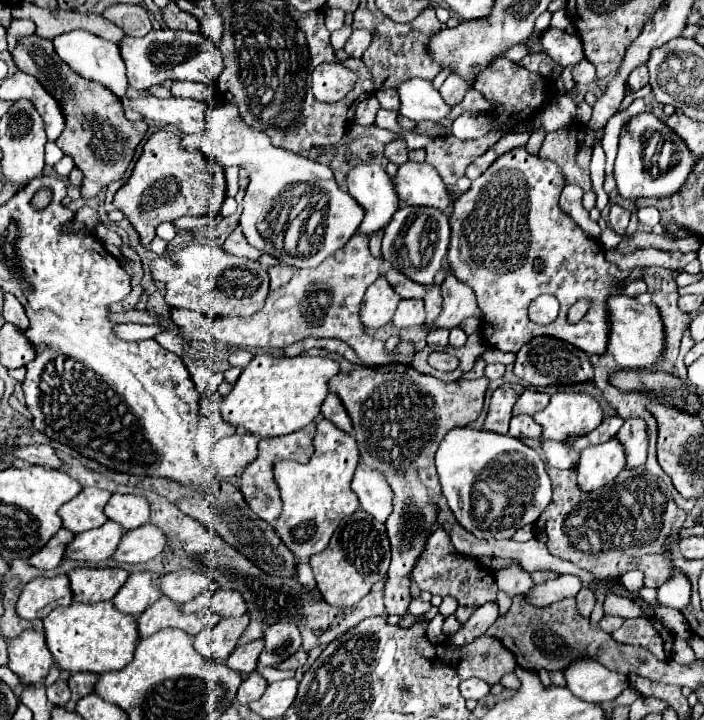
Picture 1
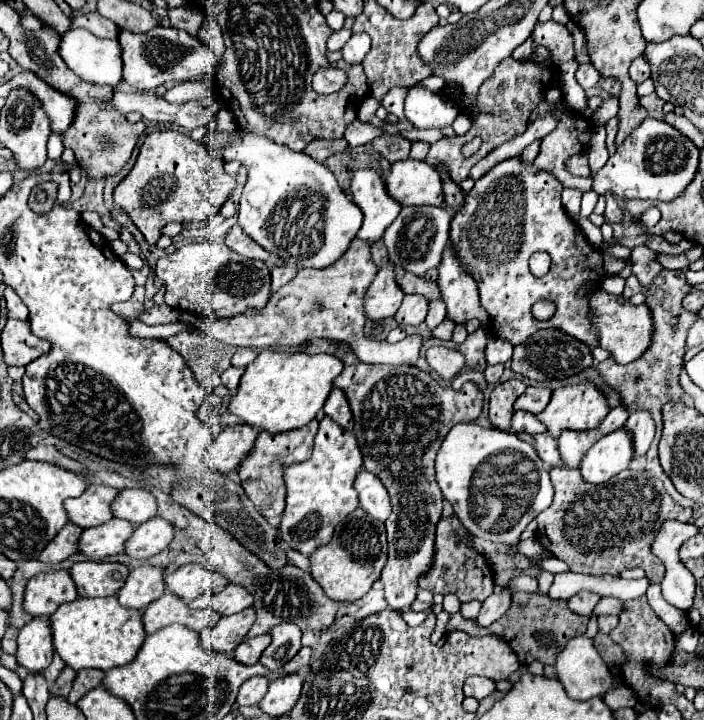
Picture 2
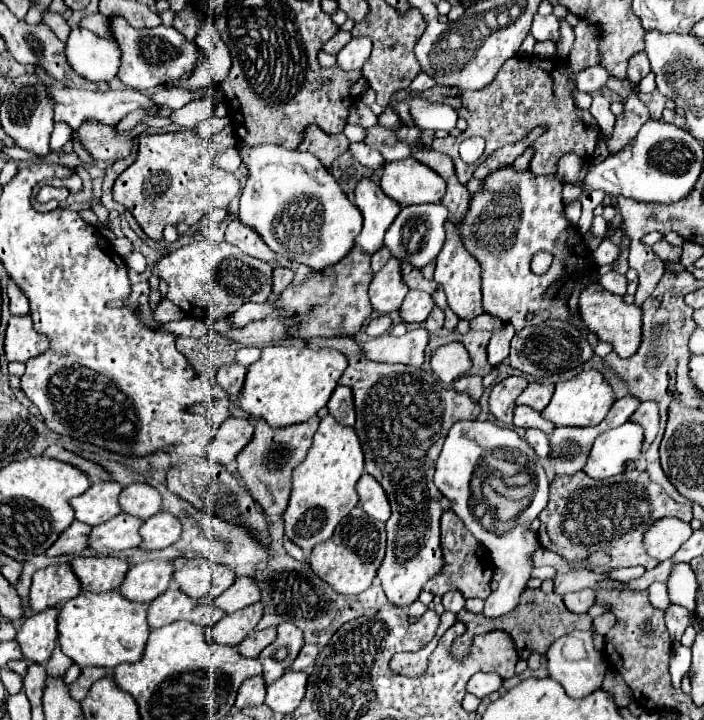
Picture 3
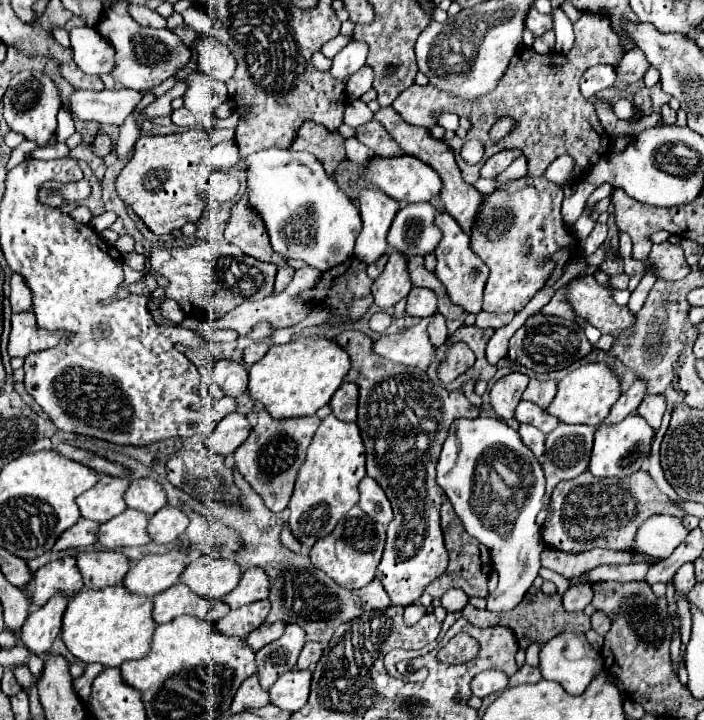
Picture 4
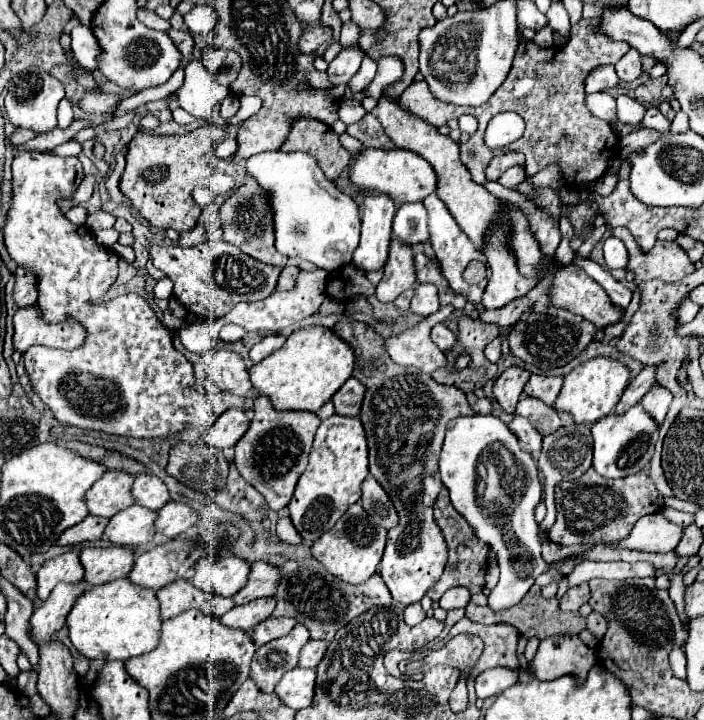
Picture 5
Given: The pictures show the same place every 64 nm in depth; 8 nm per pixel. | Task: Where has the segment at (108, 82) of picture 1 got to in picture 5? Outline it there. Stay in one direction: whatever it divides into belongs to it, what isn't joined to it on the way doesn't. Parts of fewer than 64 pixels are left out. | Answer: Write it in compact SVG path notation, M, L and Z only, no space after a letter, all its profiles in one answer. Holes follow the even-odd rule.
M78 24L72 32L72 54L86 70L96 70L96 56L100 54L100 46L96 44L96 38L92 36L90 26Z

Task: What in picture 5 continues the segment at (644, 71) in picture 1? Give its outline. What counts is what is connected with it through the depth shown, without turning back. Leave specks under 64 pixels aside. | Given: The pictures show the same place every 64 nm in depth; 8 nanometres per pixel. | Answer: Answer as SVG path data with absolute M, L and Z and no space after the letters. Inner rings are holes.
M630 48L618 62L616 62L616 72L620 76L620 80L624 82L630 82L634 78L638 78L642 74L642 68L640 68L640 54Z

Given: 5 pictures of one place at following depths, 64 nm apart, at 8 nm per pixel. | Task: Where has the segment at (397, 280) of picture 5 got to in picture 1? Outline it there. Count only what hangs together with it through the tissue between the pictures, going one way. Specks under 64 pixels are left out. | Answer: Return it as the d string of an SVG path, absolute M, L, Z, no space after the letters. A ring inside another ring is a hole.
M382 274L368 290L362 302L362 322L364 326L370 328L380 328L386 322L392 320L398 304L400 304L400 296L396 296L396 290L390 286L390 282L386 280L386 276Z

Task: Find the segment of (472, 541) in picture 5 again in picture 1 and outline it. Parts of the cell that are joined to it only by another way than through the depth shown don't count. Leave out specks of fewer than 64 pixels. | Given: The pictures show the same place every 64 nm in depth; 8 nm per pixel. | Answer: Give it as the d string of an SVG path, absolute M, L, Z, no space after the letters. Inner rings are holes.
M438 526L428 538L428 548L420 558L420 564L416 564L412 576L414 582L420 586L420 590L428 590L430 594L438 594L438 596L454 596L460 606L472 606L472 604L482 606L490 600L496 600L496 592L498 592L492 570L480 566L478 558L456 552L448 532L442 526Z

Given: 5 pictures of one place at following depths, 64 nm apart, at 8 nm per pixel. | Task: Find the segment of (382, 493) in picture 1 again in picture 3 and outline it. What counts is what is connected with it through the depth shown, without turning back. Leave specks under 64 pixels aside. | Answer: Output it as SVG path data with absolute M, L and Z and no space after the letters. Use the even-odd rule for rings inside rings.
M364 474L358 480L356 490L358 490L358 496L360 496L360 506L368 516L372 516L376 520L382 520L382 522L386 522L390 518L388 498L386 498L384 490L380 488L380 484L372 476Z

